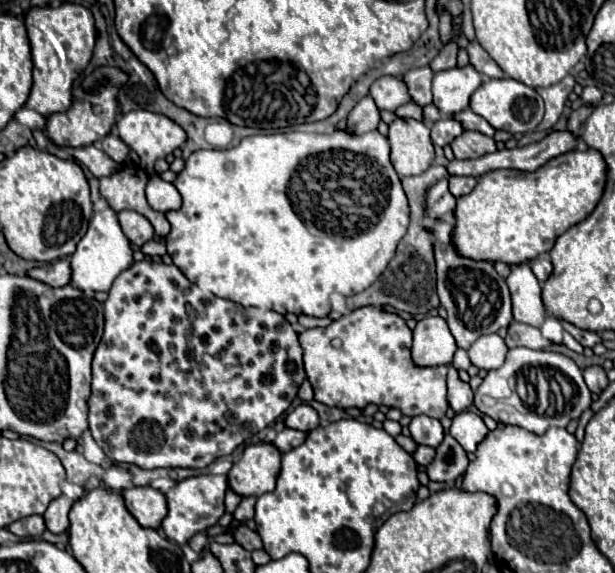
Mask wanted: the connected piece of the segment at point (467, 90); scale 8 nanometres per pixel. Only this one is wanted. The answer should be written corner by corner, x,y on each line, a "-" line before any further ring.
467,65
465,69
449,69
435,73
433,77
433,105
441,111
441,115
455,115
469,107
469,99
473,91
481,85
481,75

